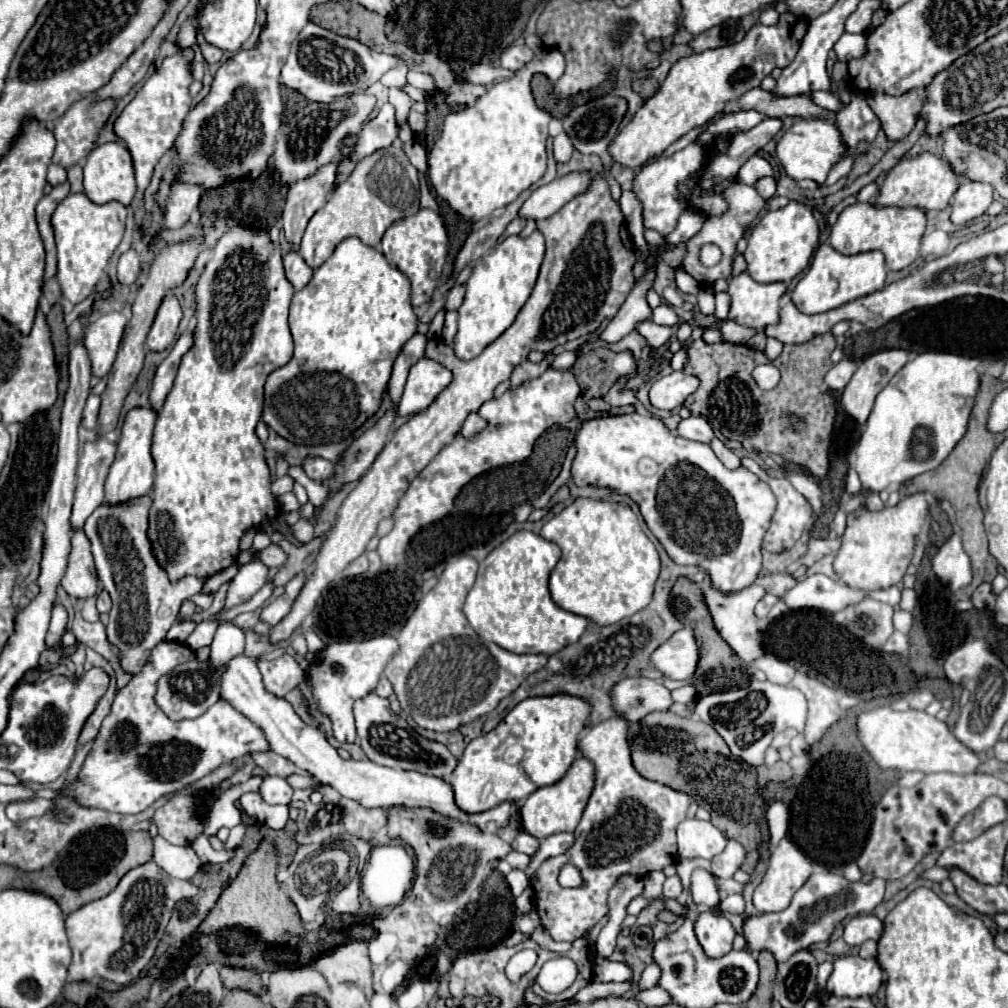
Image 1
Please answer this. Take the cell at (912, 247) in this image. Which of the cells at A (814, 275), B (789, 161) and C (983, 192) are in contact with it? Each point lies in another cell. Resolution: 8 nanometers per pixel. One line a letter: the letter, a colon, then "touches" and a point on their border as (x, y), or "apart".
A: touches (860, 253)
B: apart
C: apart

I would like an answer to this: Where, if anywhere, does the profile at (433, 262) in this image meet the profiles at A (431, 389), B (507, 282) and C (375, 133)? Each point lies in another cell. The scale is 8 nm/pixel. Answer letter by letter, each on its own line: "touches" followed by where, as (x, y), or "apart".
A: apart
B: apart
C: apart

